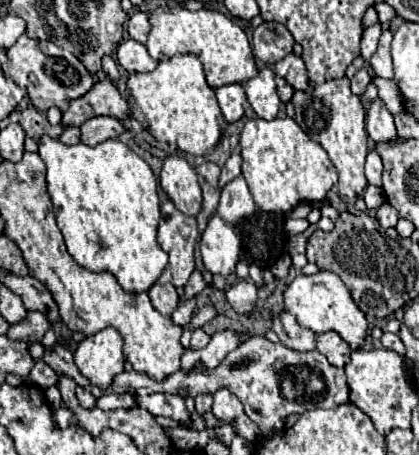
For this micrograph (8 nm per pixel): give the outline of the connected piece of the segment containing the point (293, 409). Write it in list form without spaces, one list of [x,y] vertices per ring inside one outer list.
[[[252,336],[248,342],[232,350],[216,368],[208,368],[204,372],[192,368],[192,370],[178,370],[166,380],[150,380],[146,374],[140,372],[122,372],[114,378],[112,386],[108,390],[100,390],[92,386],[76,368],[72,352],[68,348],[54,348],[46,350],[42,360],[56,372],[56,374],[68,374],[74,378],[78,386],[84,386],[90,390],[96,398],[112,392],[132,392],[136,396],[146,396],[154,392],[164,394],[178,394],[178,396],[198,396],[198,394],[210,394],[218,388],[228,388],[240,402],[244,404],[244,410],[250,420],[254,420],[264,436],[270,436],[272,432],[282,430],[284,418],[290,414],[302,414],[306,410],[314,408],[334,408],[338,404],[348,402],[348,382],[342,368],[332,366],[326,356],[322,356],[318,350],[312,352],[296,352],[284,346],[282,342],[270,342],[266,336]]]

